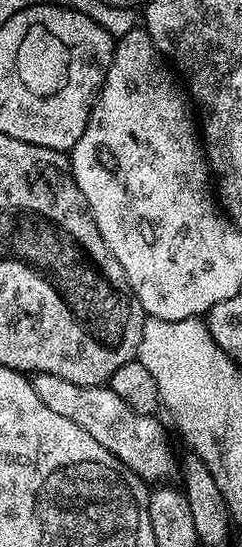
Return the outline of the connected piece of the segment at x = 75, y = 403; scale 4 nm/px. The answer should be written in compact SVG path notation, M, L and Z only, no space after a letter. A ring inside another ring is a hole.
M36 373L31 380L35 394L49 407L54 414L63 414L75 426L87 430L99 446L103 446L111 454L123 462L141 480L146 482L165 482L169 475L176 473L179 460L173 457L173 448L169 445L169 436L163 425L157 421L156 415L148 416L131 410L129 406L112 388L96 384L95 386L79 386L75 382L67 382L67 378L59 378L57 374Z

